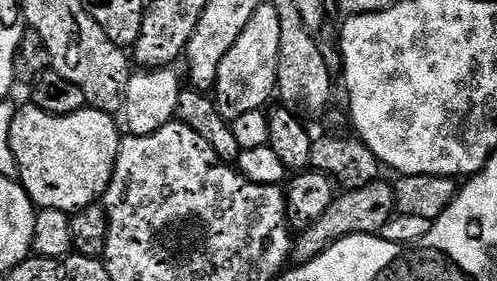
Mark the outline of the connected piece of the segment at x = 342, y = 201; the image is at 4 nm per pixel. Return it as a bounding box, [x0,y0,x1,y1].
[291,180,397,264]

